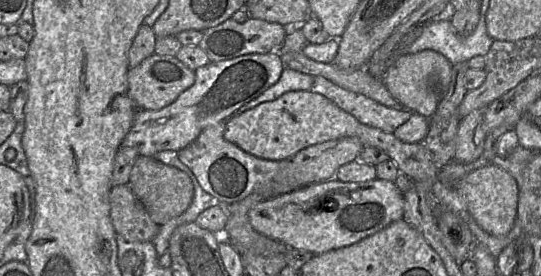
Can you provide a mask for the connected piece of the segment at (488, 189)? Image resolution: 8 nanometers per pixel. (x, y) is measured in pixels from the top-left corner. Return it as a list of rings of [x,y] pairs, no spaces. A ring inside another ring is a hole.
[[[487,162],[453,183],[452,187],[461,195],[469,214],[482,230],[497,237],[511,230],[517,214],[518,185],[506,170]]]

